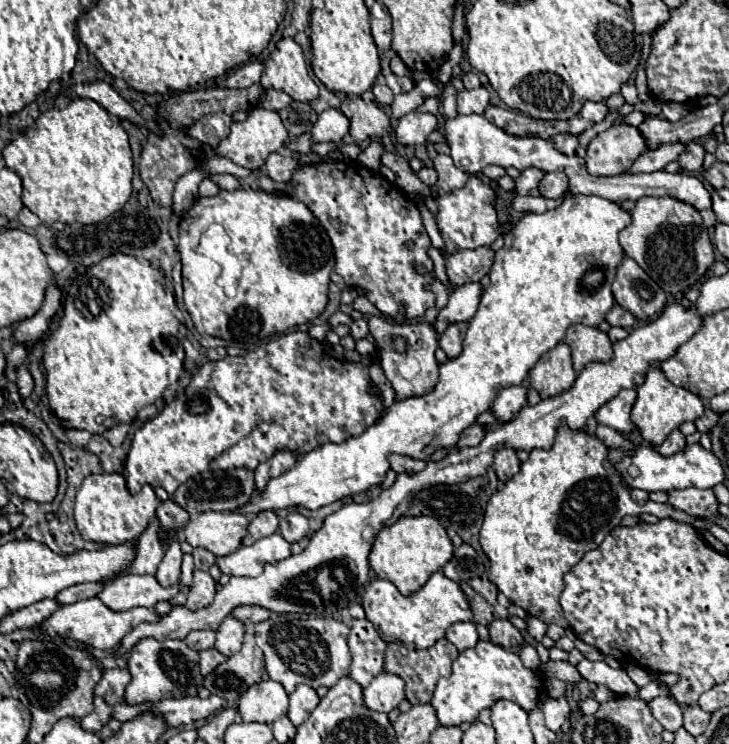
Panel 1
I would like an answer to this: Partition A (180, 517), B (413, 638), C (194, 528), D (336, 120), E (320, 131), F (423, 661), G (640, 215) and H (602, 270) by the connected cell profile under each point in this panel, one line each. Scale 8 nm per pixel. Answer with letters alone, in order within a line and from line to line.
A
B
C
D E
F
G
H

